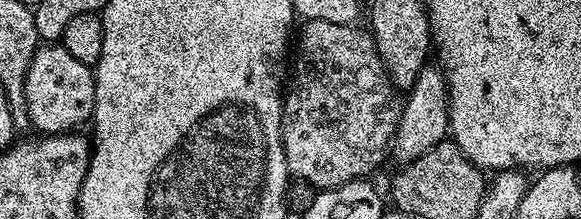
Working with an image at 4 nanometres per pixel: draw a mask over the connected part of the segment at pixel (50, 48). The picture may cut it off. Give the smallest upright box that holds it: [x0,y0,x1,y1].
[24,43,96,135]

